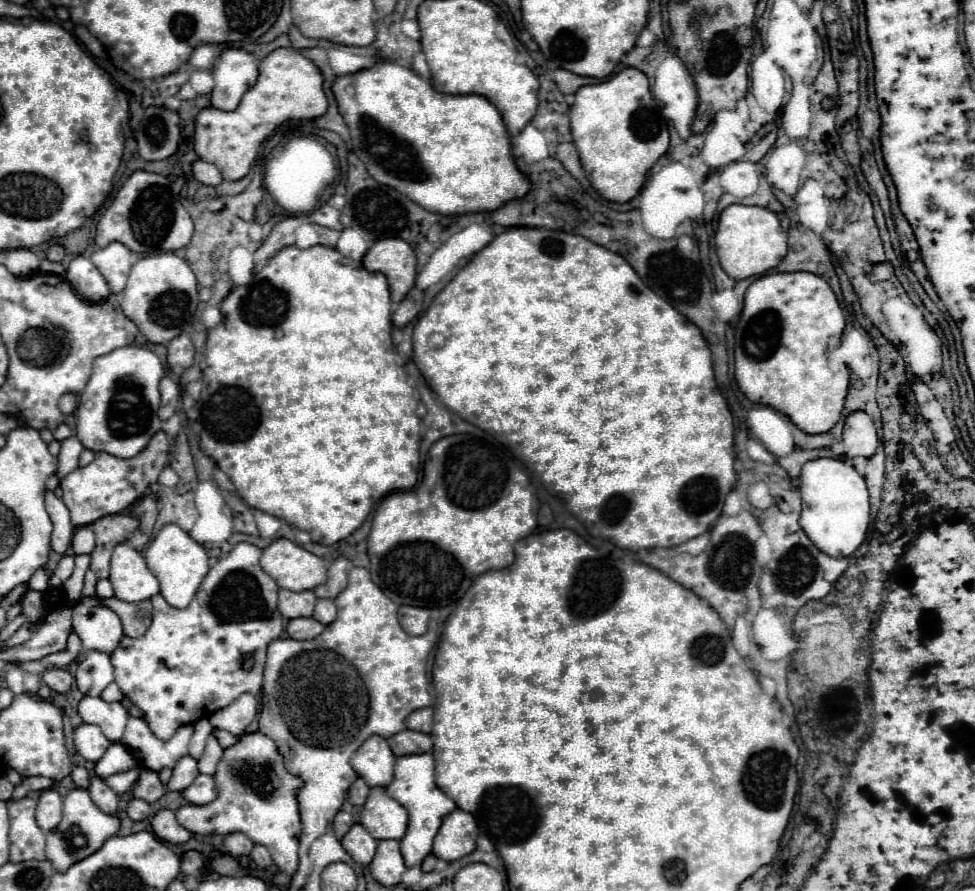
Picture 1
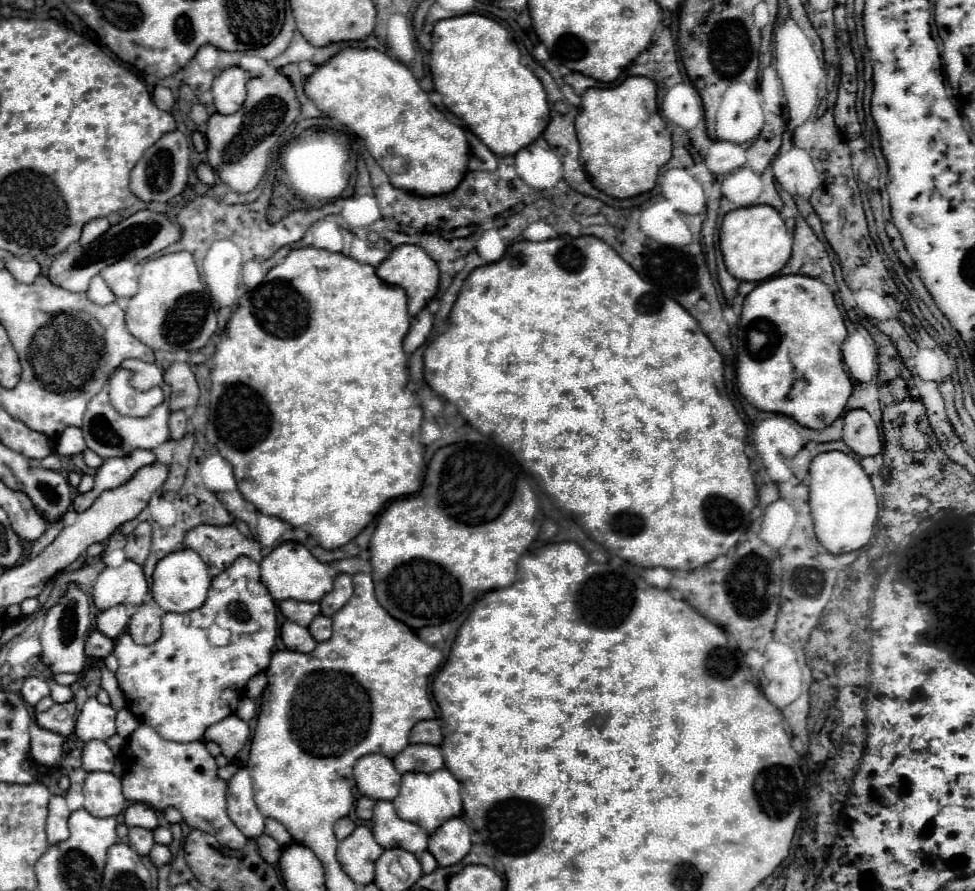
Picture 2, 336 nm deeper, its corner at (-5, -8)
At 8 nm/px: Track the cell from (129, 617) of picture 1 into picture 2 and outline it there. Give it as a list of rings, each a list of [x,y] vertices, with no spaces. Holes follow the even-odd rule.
[[[147,601],[139,605],[137,611],[133,613],[127,633],[133,637],[135,643],[151,645],[161,635],[161,617],[163,617],[161,607],[155,601]]]

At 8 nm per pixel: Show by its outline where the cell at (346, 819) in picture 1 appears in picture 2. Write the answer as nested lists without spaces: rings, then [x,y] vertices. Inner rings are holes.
[[[343,817],[335,823],[335,837],[337,839],[345,839],[347,835],[353,833],[353,829],[357,827],[357,823],[351,819],[351,817]]]

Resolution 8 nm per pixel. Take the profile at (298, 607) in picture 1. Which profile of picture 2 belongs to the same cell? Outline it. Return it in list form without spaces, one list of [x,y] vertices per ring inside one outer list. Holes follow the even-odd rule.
[[[293,599],[281,601],[279,609],[289,621],[299,623],[303,627],[307,627],[313,621],[313,617],[319,615],[319,603],[305,603],[305,601],[293,601]]]

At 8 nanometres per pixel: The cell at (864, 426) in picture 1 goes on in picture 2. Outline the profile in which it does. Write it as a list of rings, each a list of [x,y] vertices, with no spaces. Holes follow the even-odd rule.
[[[853,409],[845,413],[843,441],[861,457],[871,457],[883,451],[879,429],[865,409]]]

